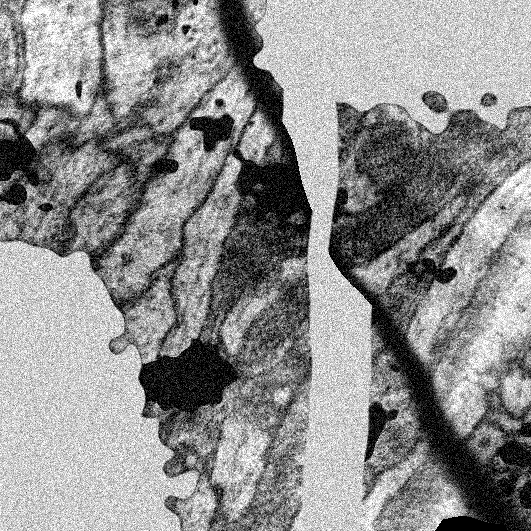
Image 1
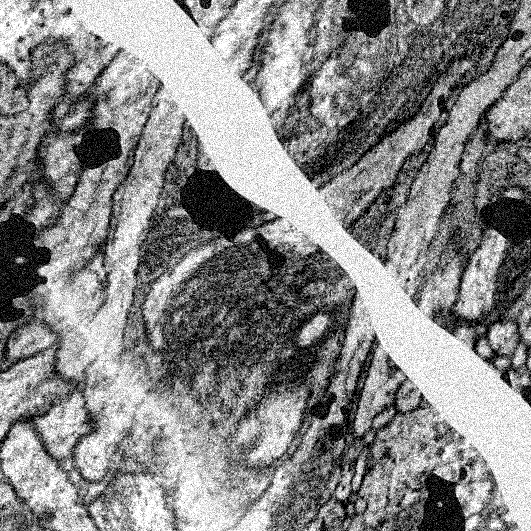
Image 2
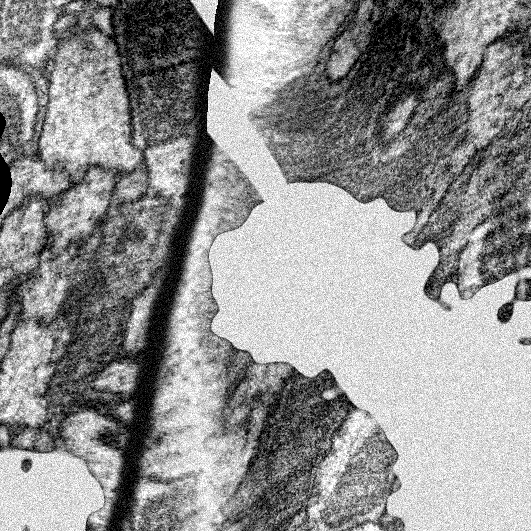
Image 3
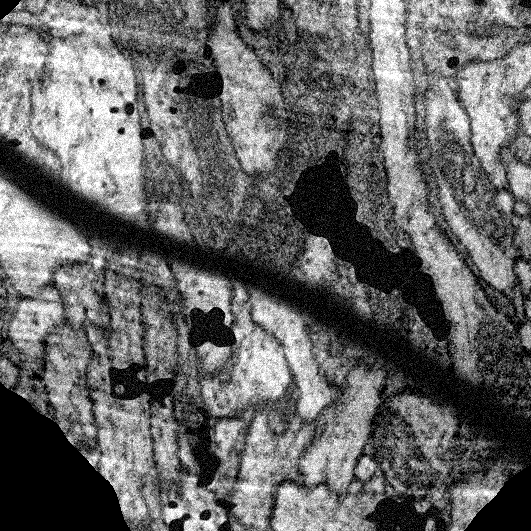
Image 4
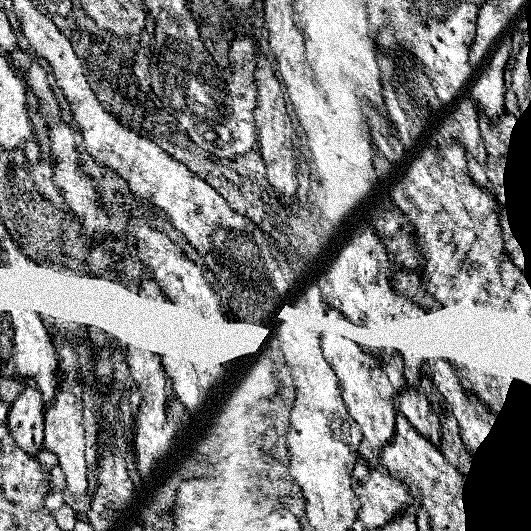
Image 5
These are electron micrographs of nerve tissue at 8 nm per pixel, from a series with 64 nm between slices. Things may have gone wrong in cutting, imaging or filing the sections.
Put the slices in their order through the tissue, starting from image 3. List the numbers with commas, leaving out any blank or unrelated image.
3, 4, 1, 2, 5

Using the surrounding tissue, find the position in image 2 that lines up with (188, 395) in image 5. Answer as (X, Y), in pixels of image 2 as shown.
(277, 336)

